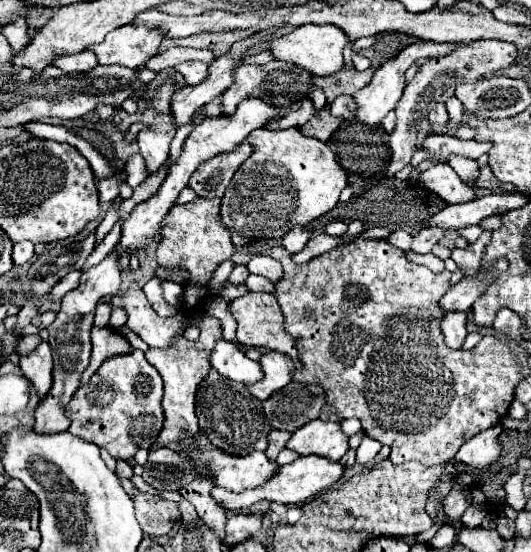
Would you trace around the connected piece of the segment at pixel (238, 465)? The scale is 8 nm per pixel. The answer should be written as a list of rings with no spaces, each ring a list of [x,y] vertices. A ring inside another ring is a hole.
[[[197,431],[195,435],[187,437],[187,439],[181,439],[179,441],[181,445],[181,451],[179,455],[191,463],[193,469],[197,469],[197,479],[201,477],[211,477],[215,481],[217,487],[223,487],[227,491],[243,491],[243,489],[253,489],[261,483],[265,483],[269,477],[273,477],[273,473],[277,471],[277,463],[275,461],[267,461],[265,453],[261,451],[253,451],[249,455],[231,455],[219,447],[215,447],[211,443],[211,439],[207,437],[205,431]]]

